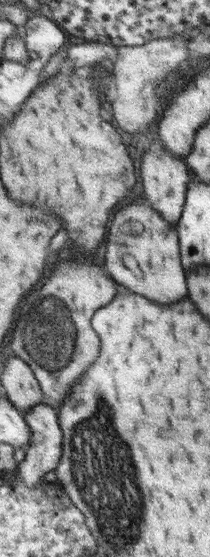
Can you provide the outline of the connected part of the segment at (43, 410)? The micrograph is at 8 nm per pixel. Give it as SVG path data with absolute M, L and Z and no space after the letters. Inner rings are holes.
M48 403L35 405L25 418L33 436L26 459L18 467L18 474L28 482L28 487L34 487L46 473L56 472L61 464L65 453L65 430L58 409Z

